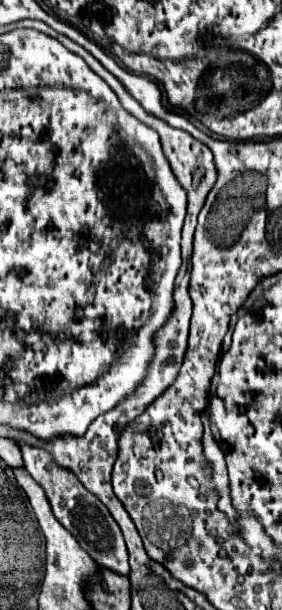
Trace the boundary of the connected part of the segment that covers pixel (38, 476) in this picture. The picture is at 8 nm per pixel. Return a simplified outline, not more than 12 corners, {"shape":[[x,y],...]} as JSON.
{"shape":[[21,443],[23,467],[97,565],[127,575],[107,507],[77,475]]}

